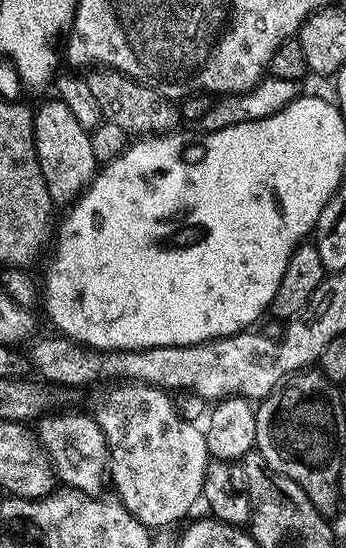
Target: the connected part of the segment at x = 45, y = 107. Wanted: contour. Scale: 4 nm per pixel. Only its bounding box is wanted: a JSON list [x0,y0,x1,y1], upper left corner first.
[34,97,97,205]

